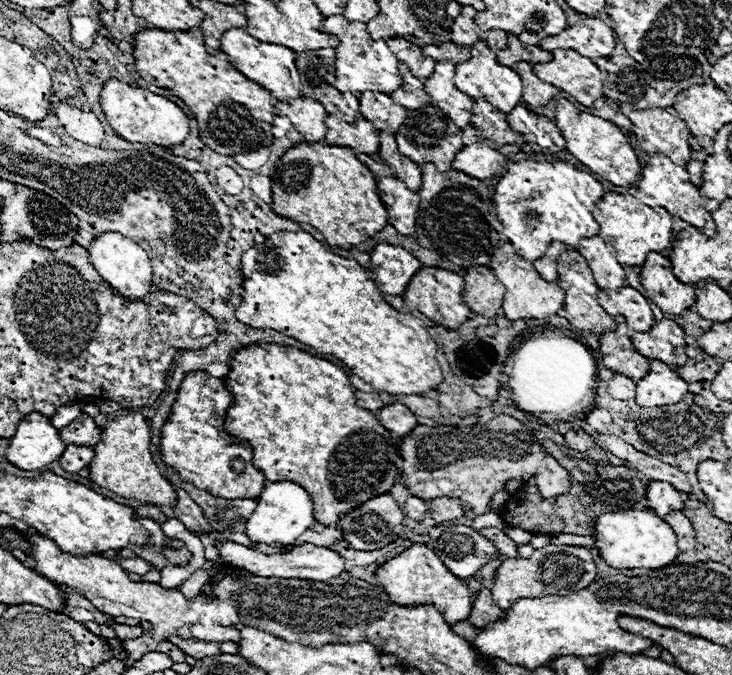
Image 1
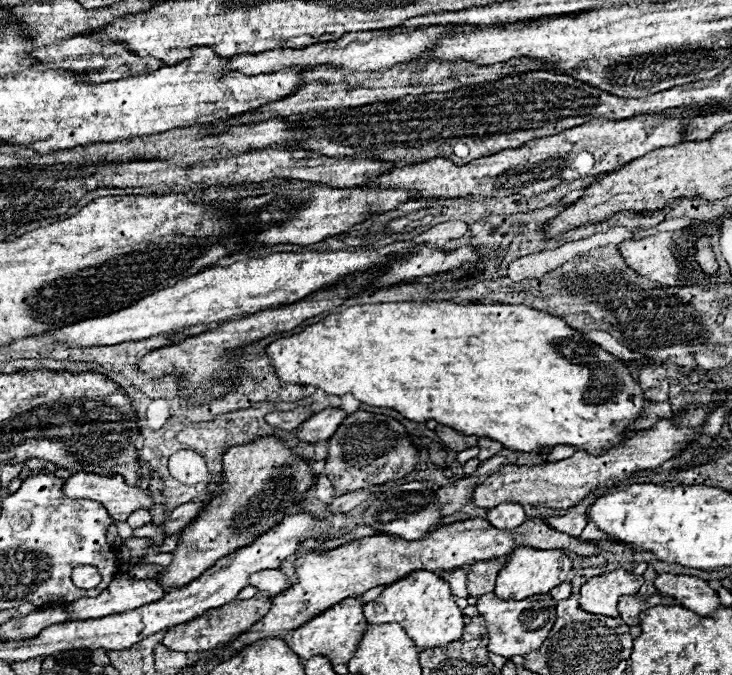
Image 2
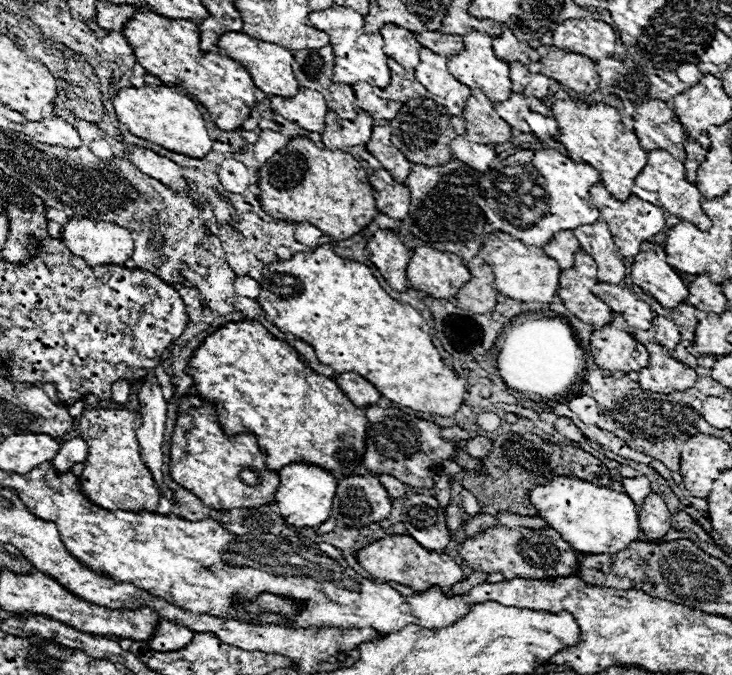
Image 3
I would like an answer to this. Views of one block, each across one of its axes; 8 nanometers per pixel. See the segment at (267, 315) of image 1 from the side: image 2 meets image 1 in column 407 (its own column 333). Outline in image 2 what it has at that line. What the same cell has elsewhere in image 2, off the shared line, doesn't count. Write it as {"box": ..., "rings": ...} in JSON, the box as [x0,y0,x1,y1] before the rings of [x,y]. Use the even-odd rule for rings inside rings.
{"box":[264,300,646,454],"rings":[[[406,300],[406,302],[384,302],[384,304],[358,304],[358,306],[346,308],[344,312],[330,314],[316,324],[306,326],[300,334],[280,338],[280,340],[268,344],[264,352],[266,352],[268,360],[272,362],[276,376],[280,376],[280,380],[284,380],[284,382],[316,386],[318,390],[324,390],[324,392],[336,394],[336,396],[352,394],[356,400],[360,400],[364,404],[380,406],[380,408],[394,408],[408,420],[414,420],[414,422],[436,420],[438,424],[446,424],[458,432],[486,436],[486,438],[492,438],[492,440],[504,444],[510,450],[520,450],[520,452],[532,452],[540,446],[570,444],[570,446],[576,446],[576,448],[586,450],[590,454],[598,454],[598,452],[606,450],[610,444],[612,446],[618,444],[628,434],[628,430],[626,430],[628,424],[638,418],[638,414],[642,412],[642,408],[646,404],[638,382],[630,376],[630,372],[620,364],[618,358],[614,358],[610,352],[602,350],[594,342],[582,338],[580,332],[570,328],[564,320],[550,316],[548,312],[538,312],[530,306],[476,304],[476,302],[456,304],[450,300],[424,300],[424,302]]]}

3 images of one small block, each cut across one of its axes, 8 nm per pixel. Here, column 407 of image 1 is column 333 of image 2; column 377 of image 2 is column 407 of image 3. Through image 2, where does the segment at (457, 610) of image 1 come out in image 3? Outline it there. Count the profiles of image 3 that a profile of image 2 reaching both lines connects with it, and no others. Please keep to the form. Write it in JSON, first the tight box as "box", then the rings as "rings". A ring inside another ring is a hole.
{"box":[356,536,464,596],"rings":[[[388,536],[378,542],[372,542],[370,546],[358,550],[356,554],[362,568],[378,582],[396,582],[402,586],[412,588],[414,592],[424,592],[432,586],[438,586],[446,596],[450,596],[450,588],[464,580],[462,568],[446,554],[428,552],[422,548],[412,536]]]}

